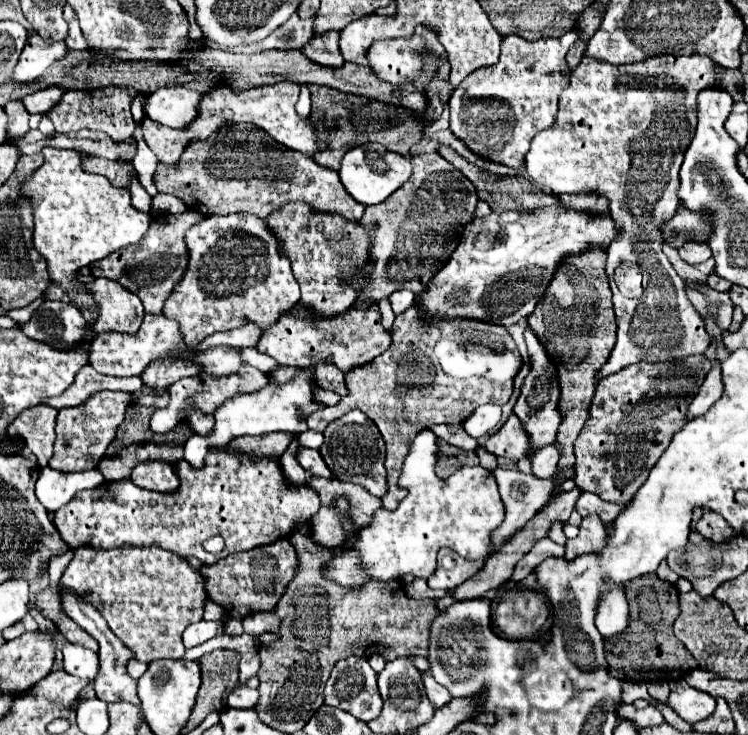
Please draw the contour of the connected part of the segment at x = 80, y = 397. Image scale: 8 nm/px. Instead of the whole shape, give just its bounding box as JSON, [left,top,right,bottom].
[42,365,142,409]

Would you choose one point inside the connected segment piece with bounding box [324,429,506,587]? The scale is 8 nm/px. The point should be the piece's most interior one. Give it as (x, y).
(461, 512)

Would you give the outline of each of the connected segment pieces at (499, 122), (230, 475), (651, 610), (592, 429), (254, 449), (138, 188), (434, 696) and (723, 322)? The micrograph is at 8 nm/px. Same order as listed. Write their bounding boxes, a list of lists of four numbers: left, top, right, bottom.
[[450,31,578,169],[54,449,320,565],[606,573,696,681],[574,355,710,505],[228,433,294,457],[128,171,152,213],[422,671,452,707],[718,305,732,329]]

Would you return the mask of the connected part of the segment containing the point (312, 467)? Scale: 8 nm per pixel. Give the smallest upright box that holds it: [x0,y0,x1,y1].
[298,447,334,479]

